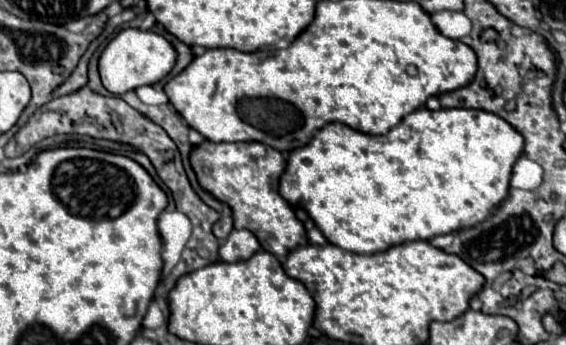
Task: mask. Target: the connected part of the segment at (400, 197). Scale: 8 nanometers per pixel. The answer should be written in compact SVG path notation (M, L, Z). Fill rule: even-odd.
M423 107L423 109L417 109L411 115L407 115L397 127L393 127L389 133L385 133L381 137L365 135L365 133L355 131L355 129L351 129L347 125L341 125L341 123L329 123L319 133L315 133L315 137L311 139L309 145L289 153L287 169L285 169L285 173L281 175L281 181L279 181L279 193L291 205L303 205L305 211L315 221L315 225L321 229L321 233L333 245L337 245L345 251L351 251L351 253L373 255L373 253L379 253L379 251L387 251L389 247L401 245L405 241L417 241L417 239L429 241L437 235L453 233L453 231L459 231L459 229L473 227L473 225L481 223L499 203L505 201L505 197L509 193L511 171L513 171L515 161L523 155L523 145L525 145L525 139L515 127L511 127L499 115L489 113L489 111L481 111L481 109L439 109L439 111L429 111L429 109Z

